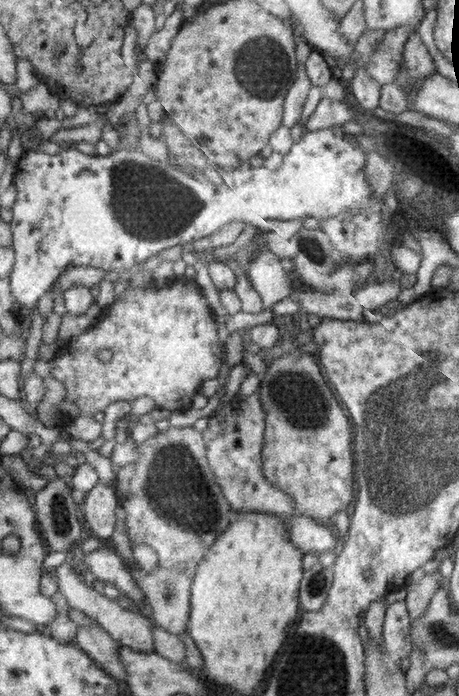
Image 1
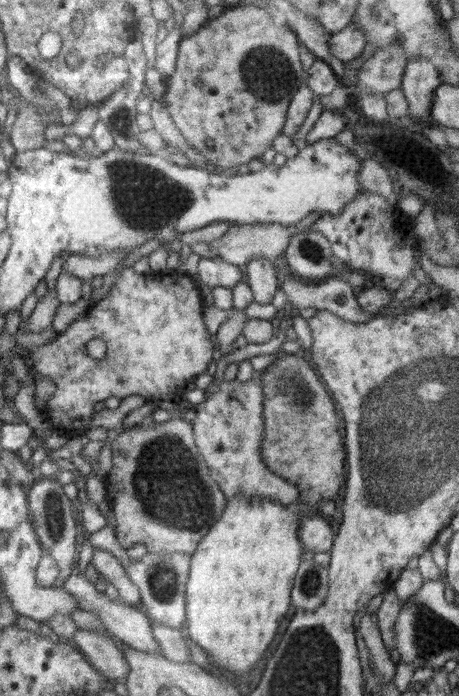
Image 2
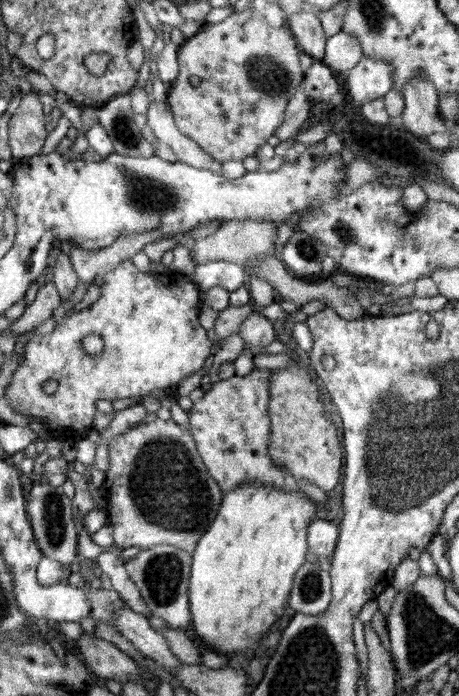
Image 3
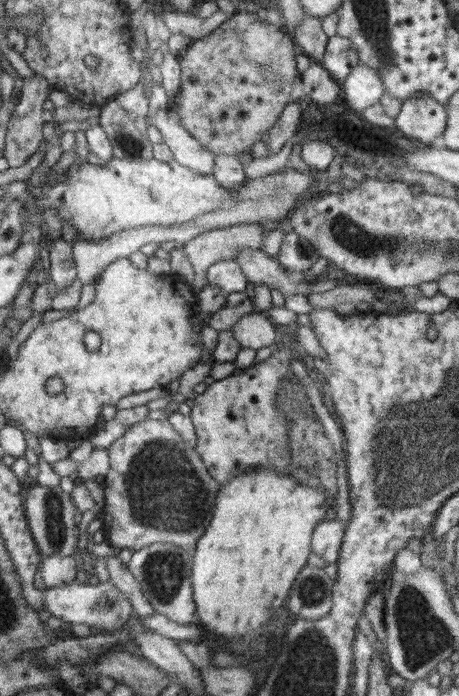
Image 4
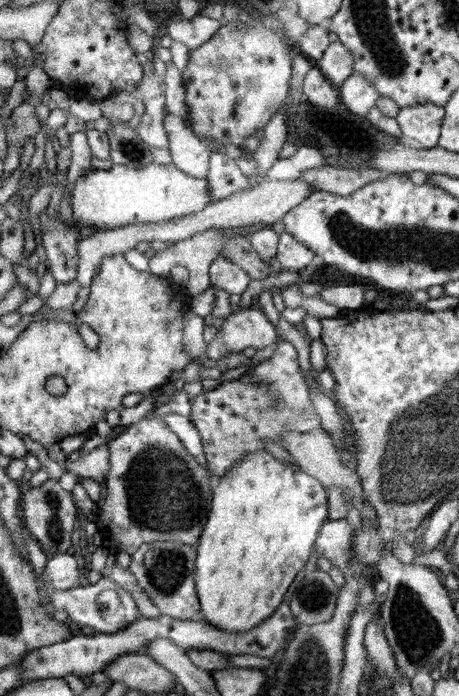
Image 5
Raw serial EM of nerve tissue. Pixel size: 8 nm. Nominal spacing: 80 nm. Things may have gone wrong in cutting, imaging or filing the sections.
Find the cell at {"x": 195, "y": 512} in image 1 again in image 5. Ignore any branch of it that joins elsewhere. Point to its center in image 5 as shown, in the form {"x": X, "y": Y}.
{"x": 156, "y": 492}

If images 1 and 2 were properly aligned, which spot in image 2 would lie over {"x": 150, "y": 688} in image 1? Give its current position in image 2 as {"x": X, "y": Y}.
{"x": 144, "y": 683}

